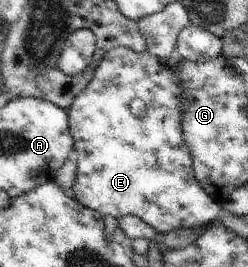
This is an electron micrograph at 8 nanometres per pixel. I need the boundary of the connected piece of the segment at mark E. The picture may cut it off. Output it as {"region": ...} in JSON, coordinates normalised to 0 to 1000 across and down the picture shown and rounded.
{"region":[[[468,176],[444,184],[419,217],[403,228],[387,270],[371,300],[355,311],[355,322],[339,333],[331,352],[319,352],[302,367],[302,378],[286,390],[270,412],[278,427],[278,472],[282,502],[298,521],[298,562],[315,569],[315,603],[306,659],[298,689],[290,689],[282,712],[286,738],[306,745],[331,772],[395,794],[411,813],[464,809],[472,820],[508,809],[508,801],[540,801],[556,809],[645,873],[677,876],[698,861],[726,861],[726,854],[823,854],[839,846],[847,831],[863,831],[879,805],[903,787],[887,760],[879,760],[847,727],[831,727],[815,712],[815,697],[798,689],[798,674],[786,663],[786,637],[778,622],[774,577],[766,577],[766,554],[742,539],[742,494],[734,494],[734,442],[742,442],[742,367],[734,367],[734,345],[742,330],[726,330],[726,292],[718,292],[718,270],[726,255],[710,255],[726,232],[750,232],[742,217],[706,217],[685,210],[681,217],[637,217],[621,202],[605,202],[597,187],[573,187],[565,202],[540,195],[532,180],[516,176]]]}

